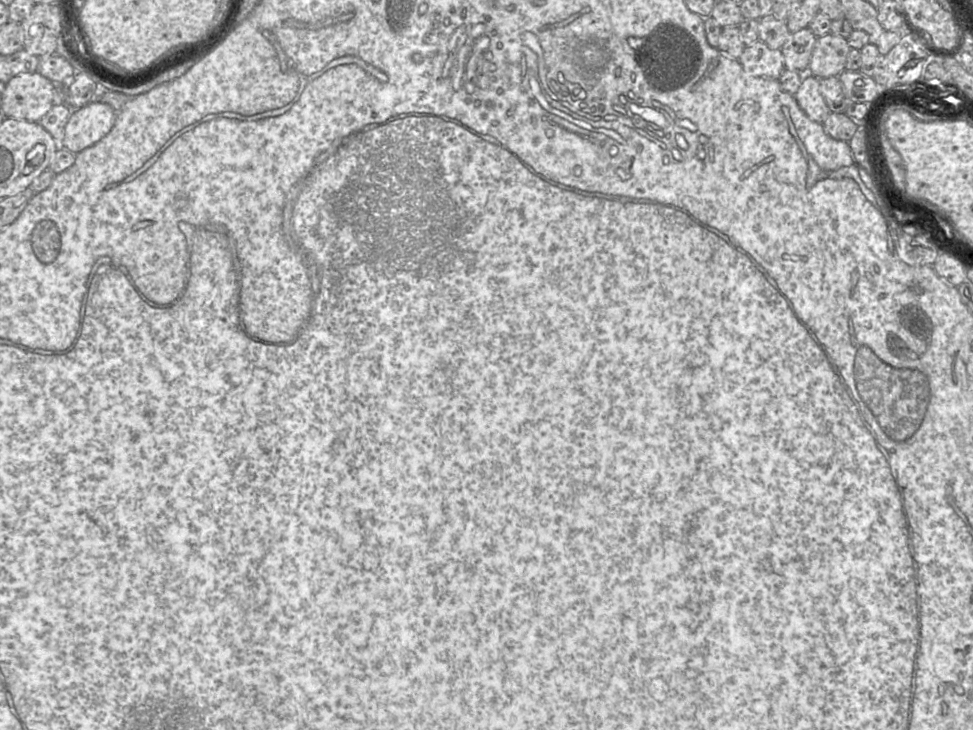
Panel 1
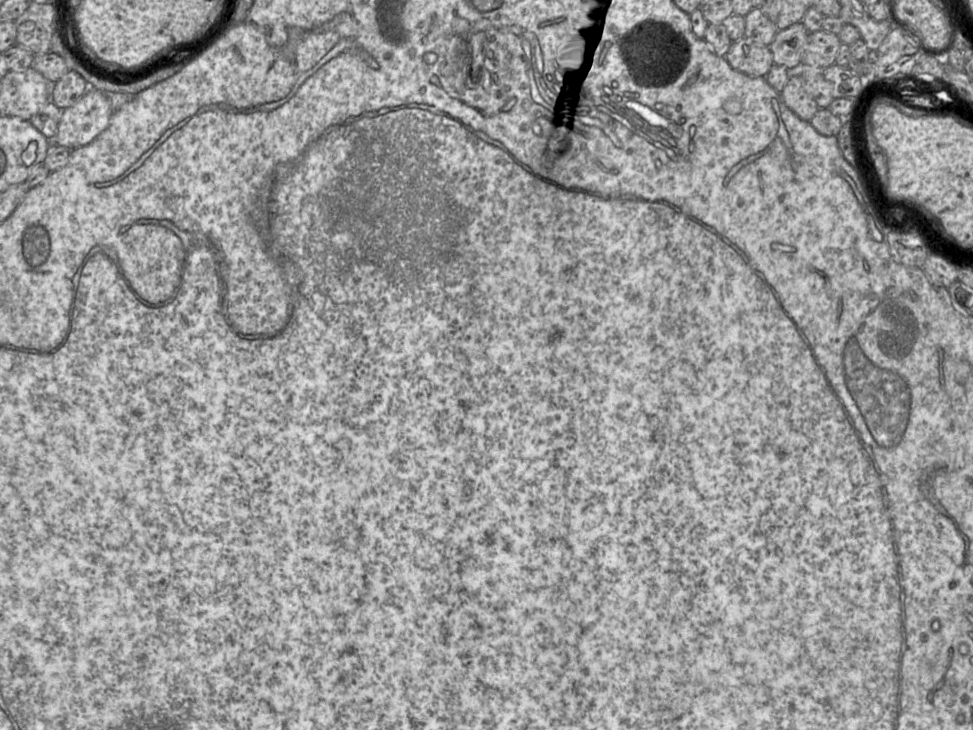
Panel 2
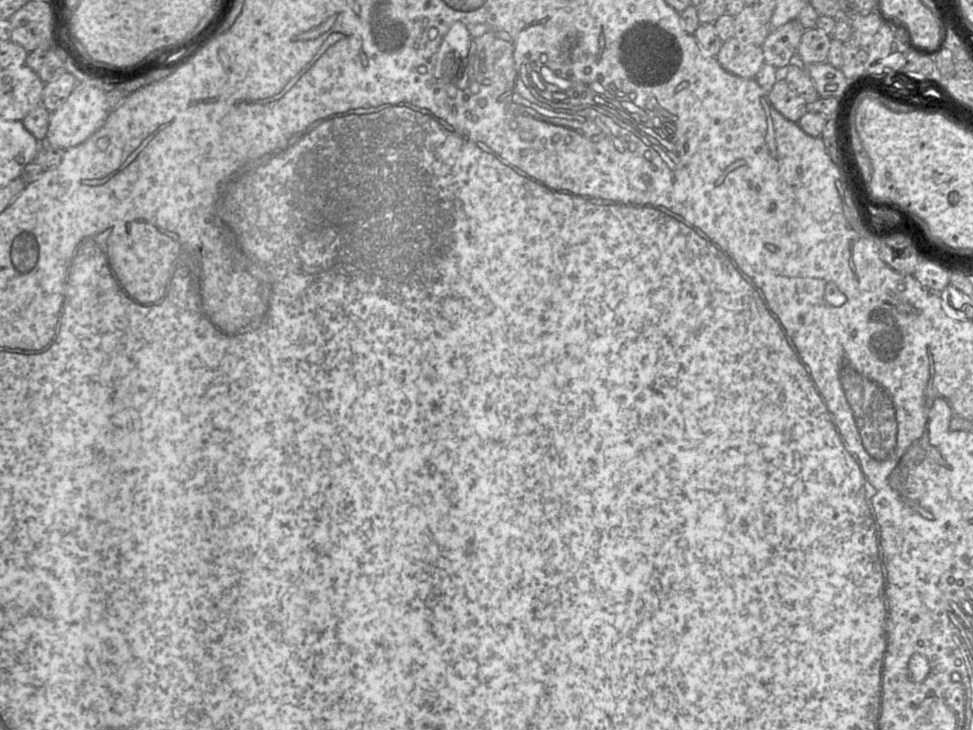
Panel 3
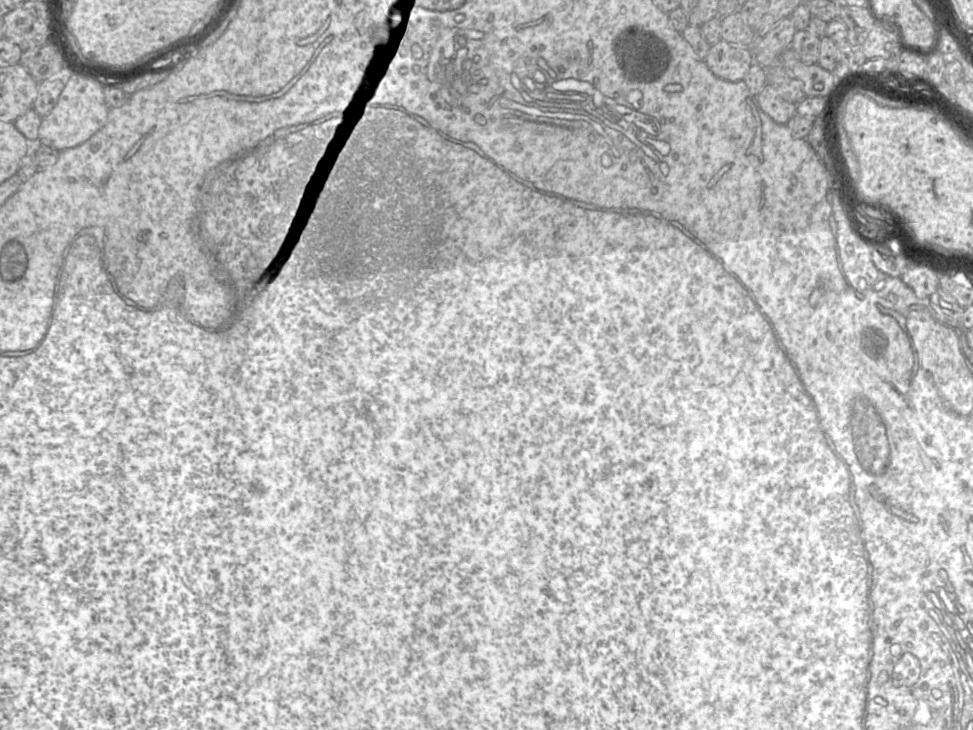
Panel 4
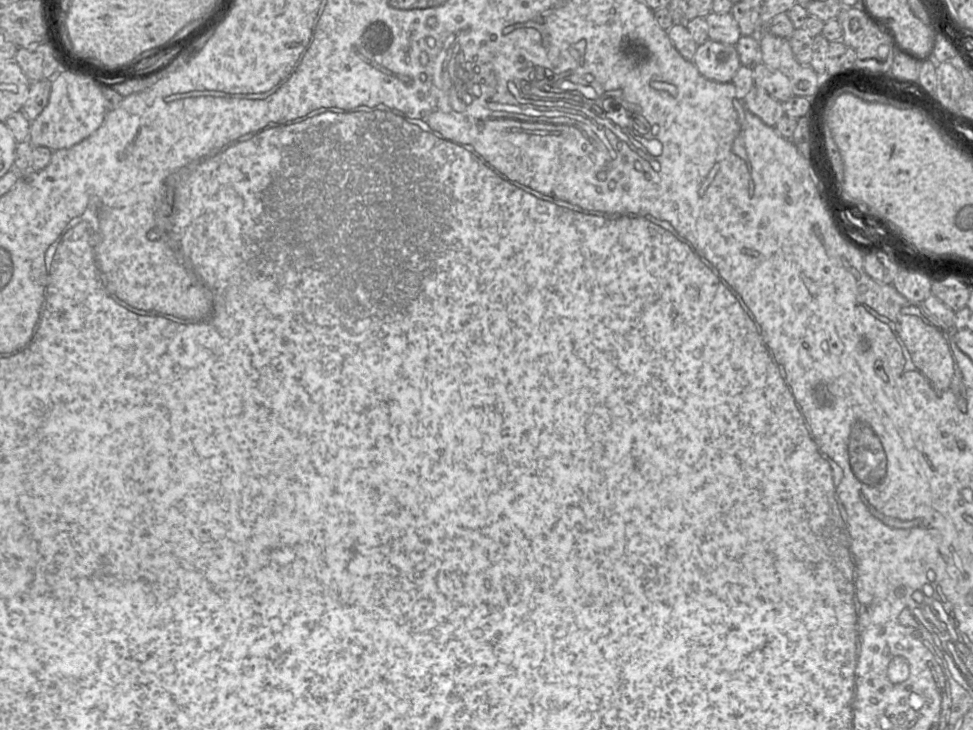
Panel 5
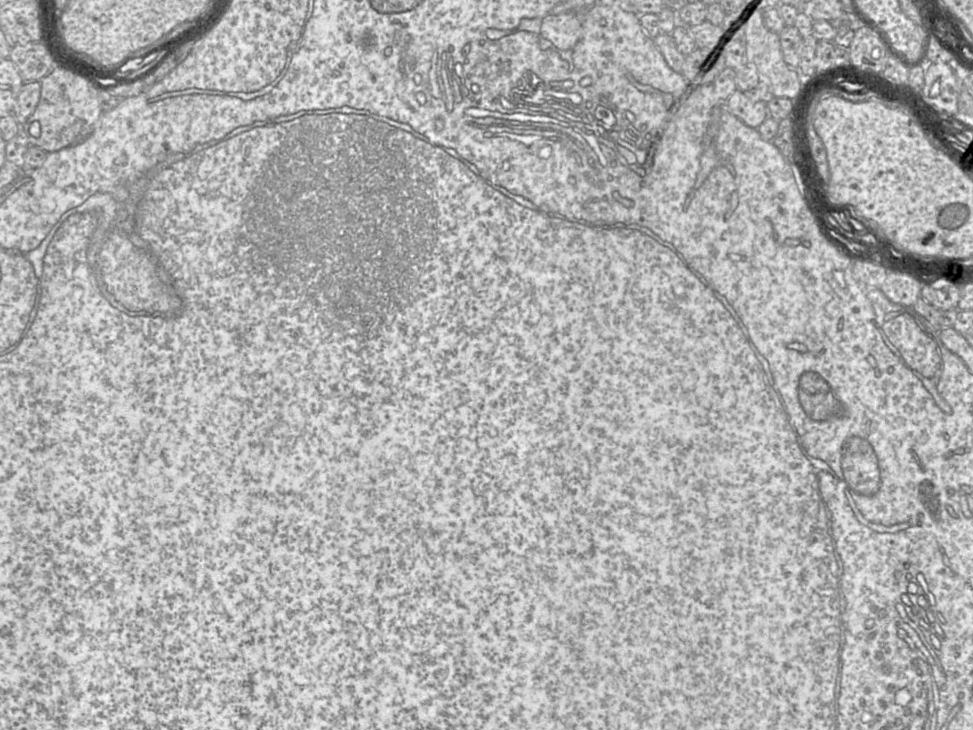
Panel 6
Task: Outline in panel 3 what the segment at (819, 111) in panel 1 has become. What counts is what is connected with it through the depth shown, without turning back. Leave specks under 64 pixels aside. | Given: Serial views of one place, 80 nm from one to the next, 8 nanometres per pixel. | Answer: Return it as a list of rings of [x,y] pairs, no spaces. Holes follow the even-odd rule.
[[[778,79],[768,92],[770,105],[786,120],[797,123],[808,111],[807,103],[799,97],[785,79]]]

